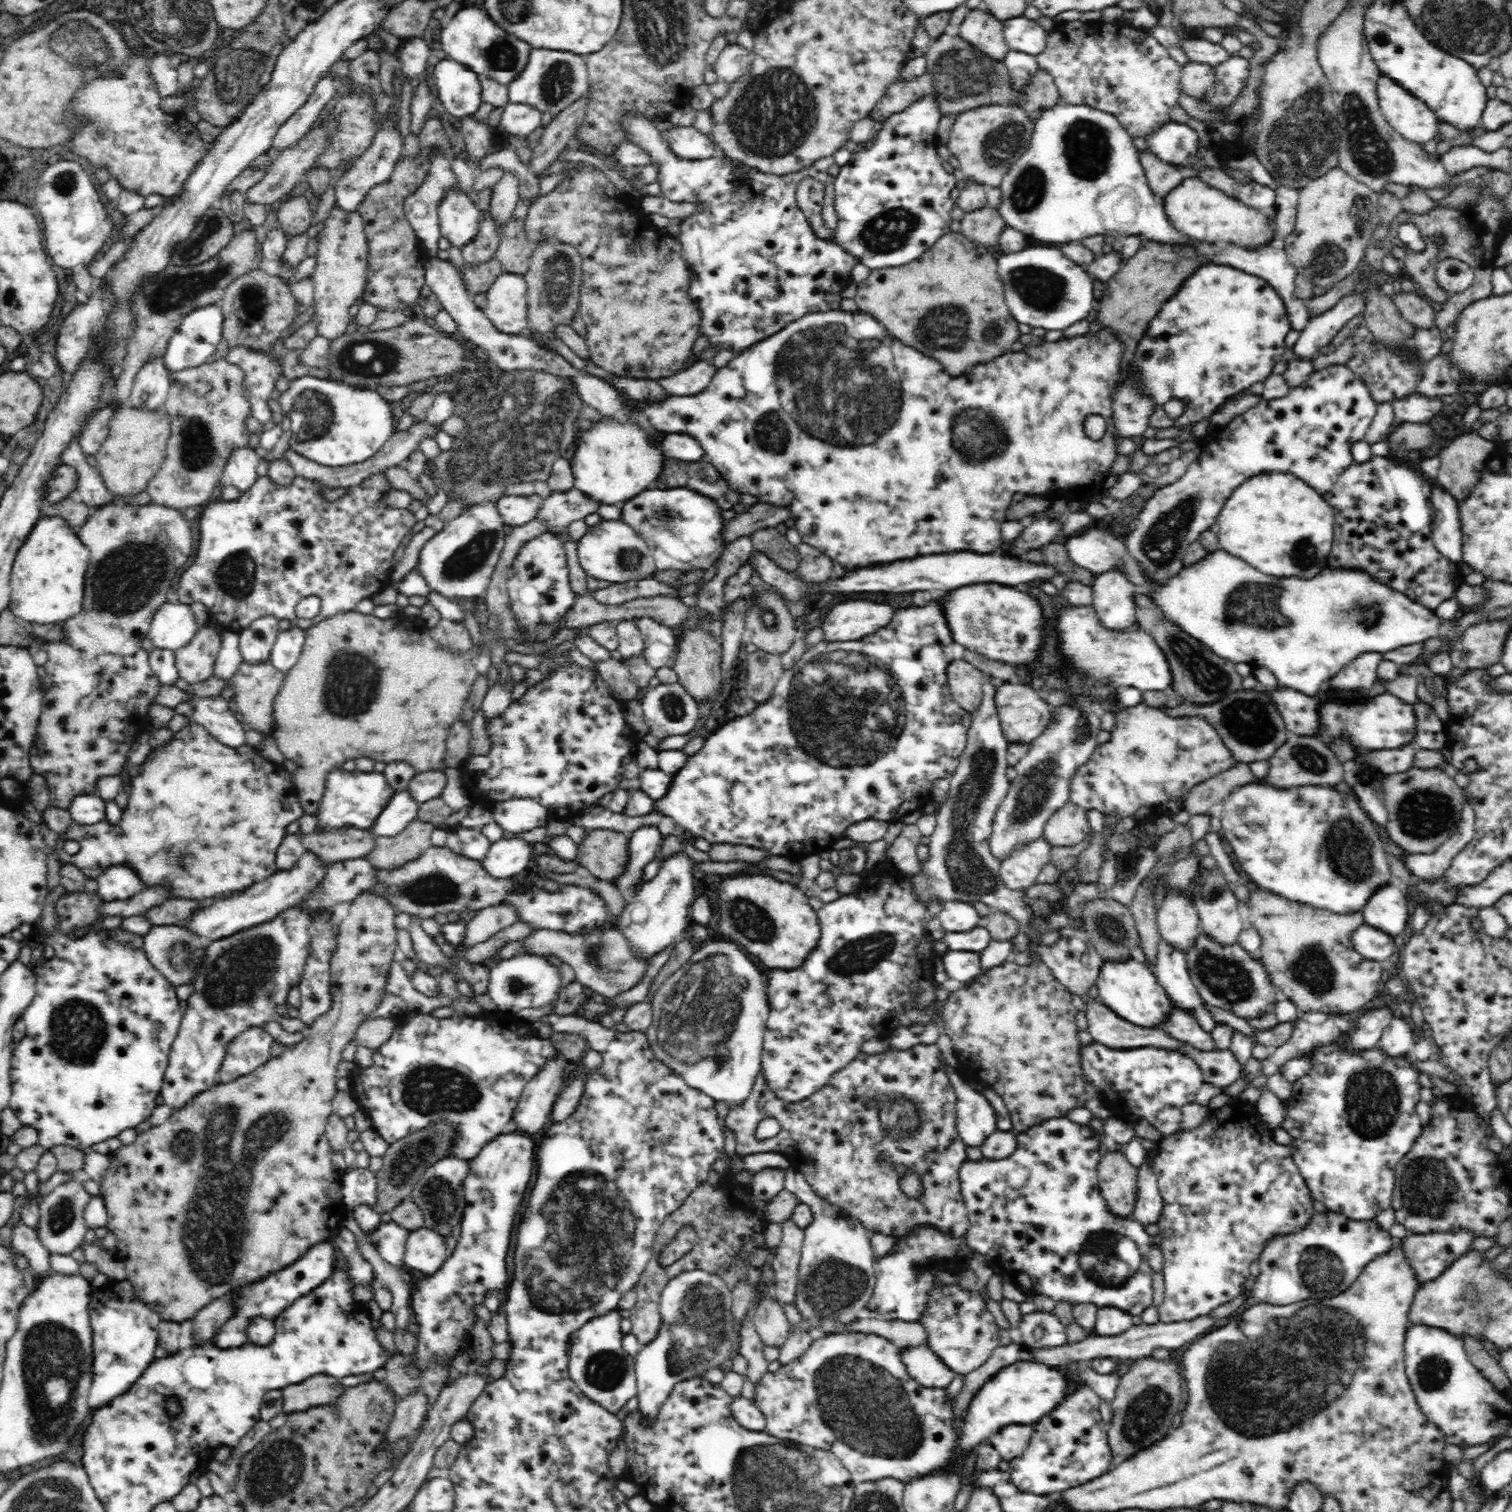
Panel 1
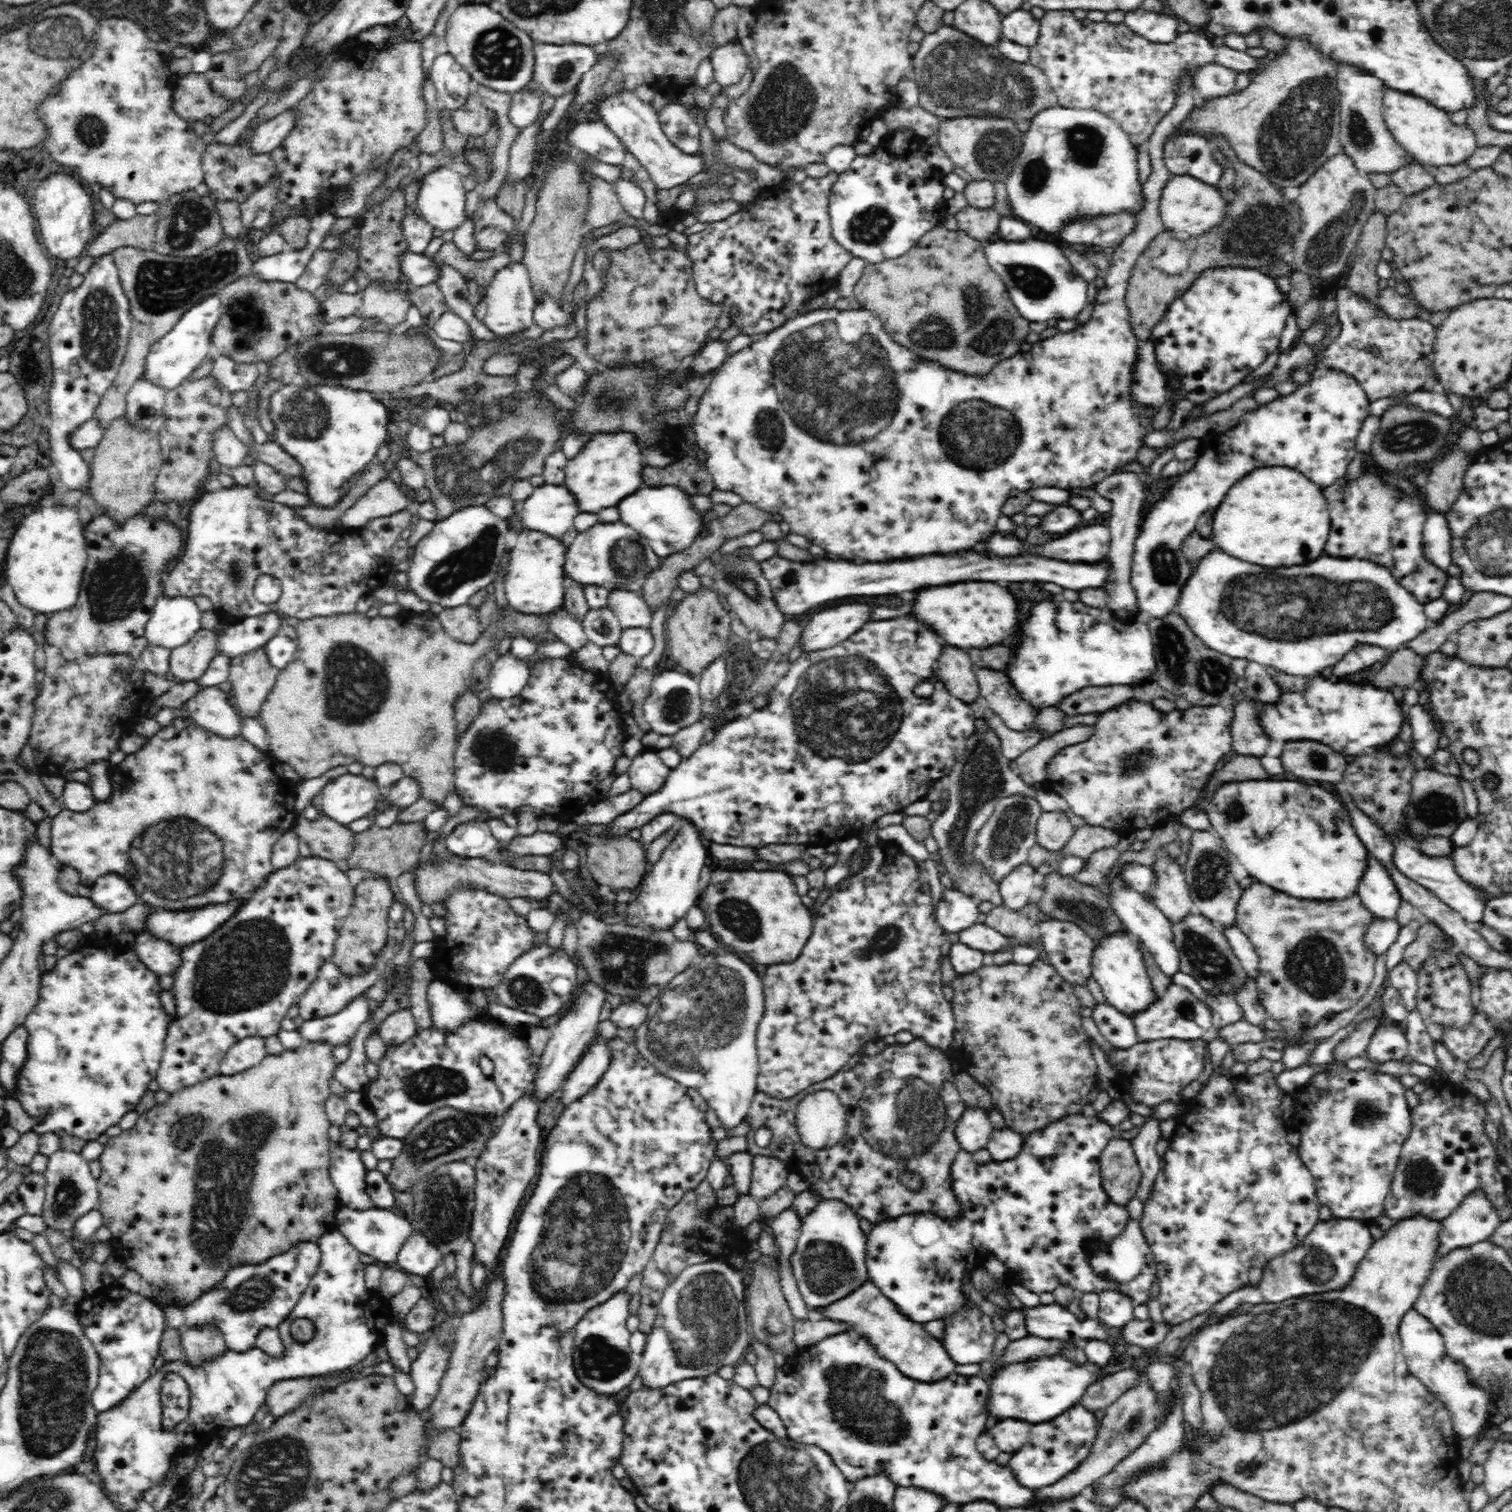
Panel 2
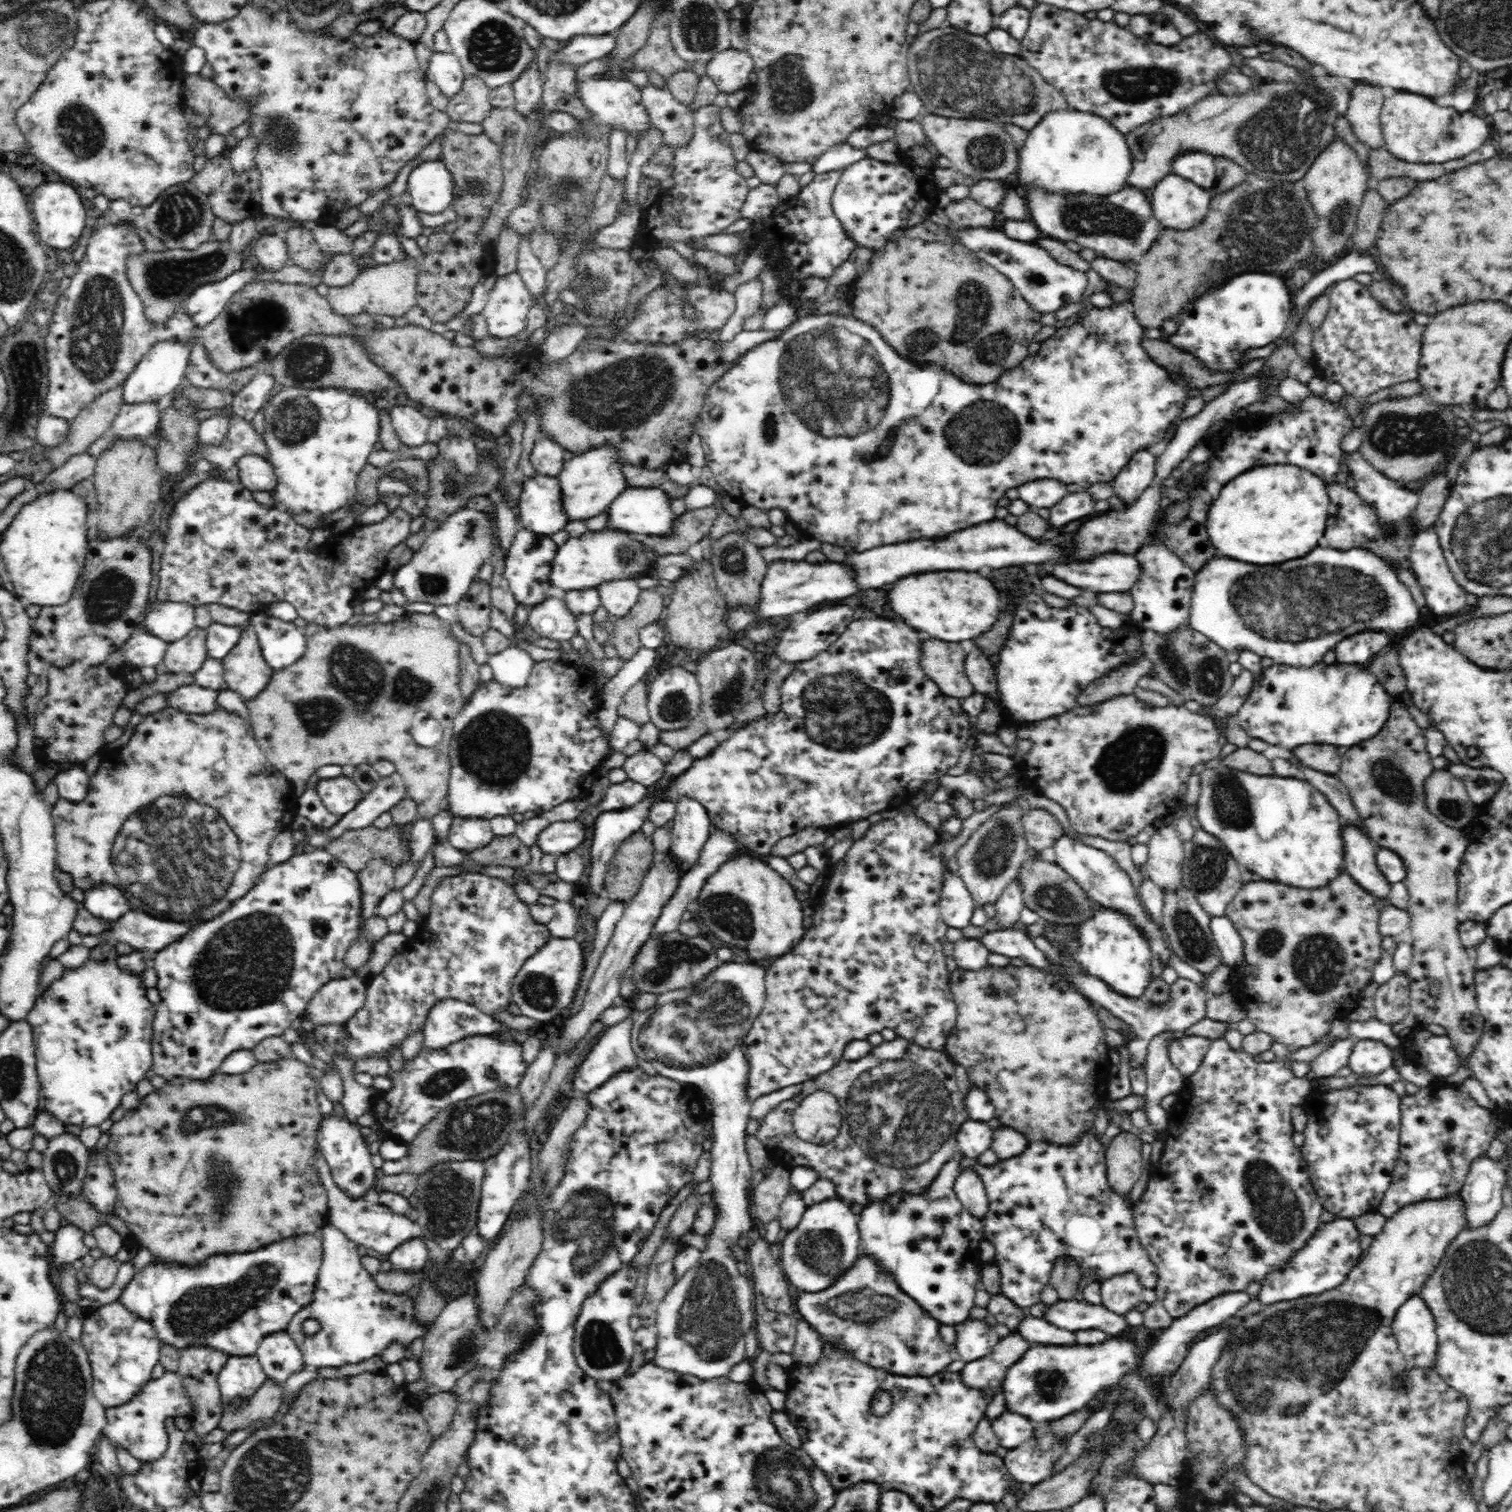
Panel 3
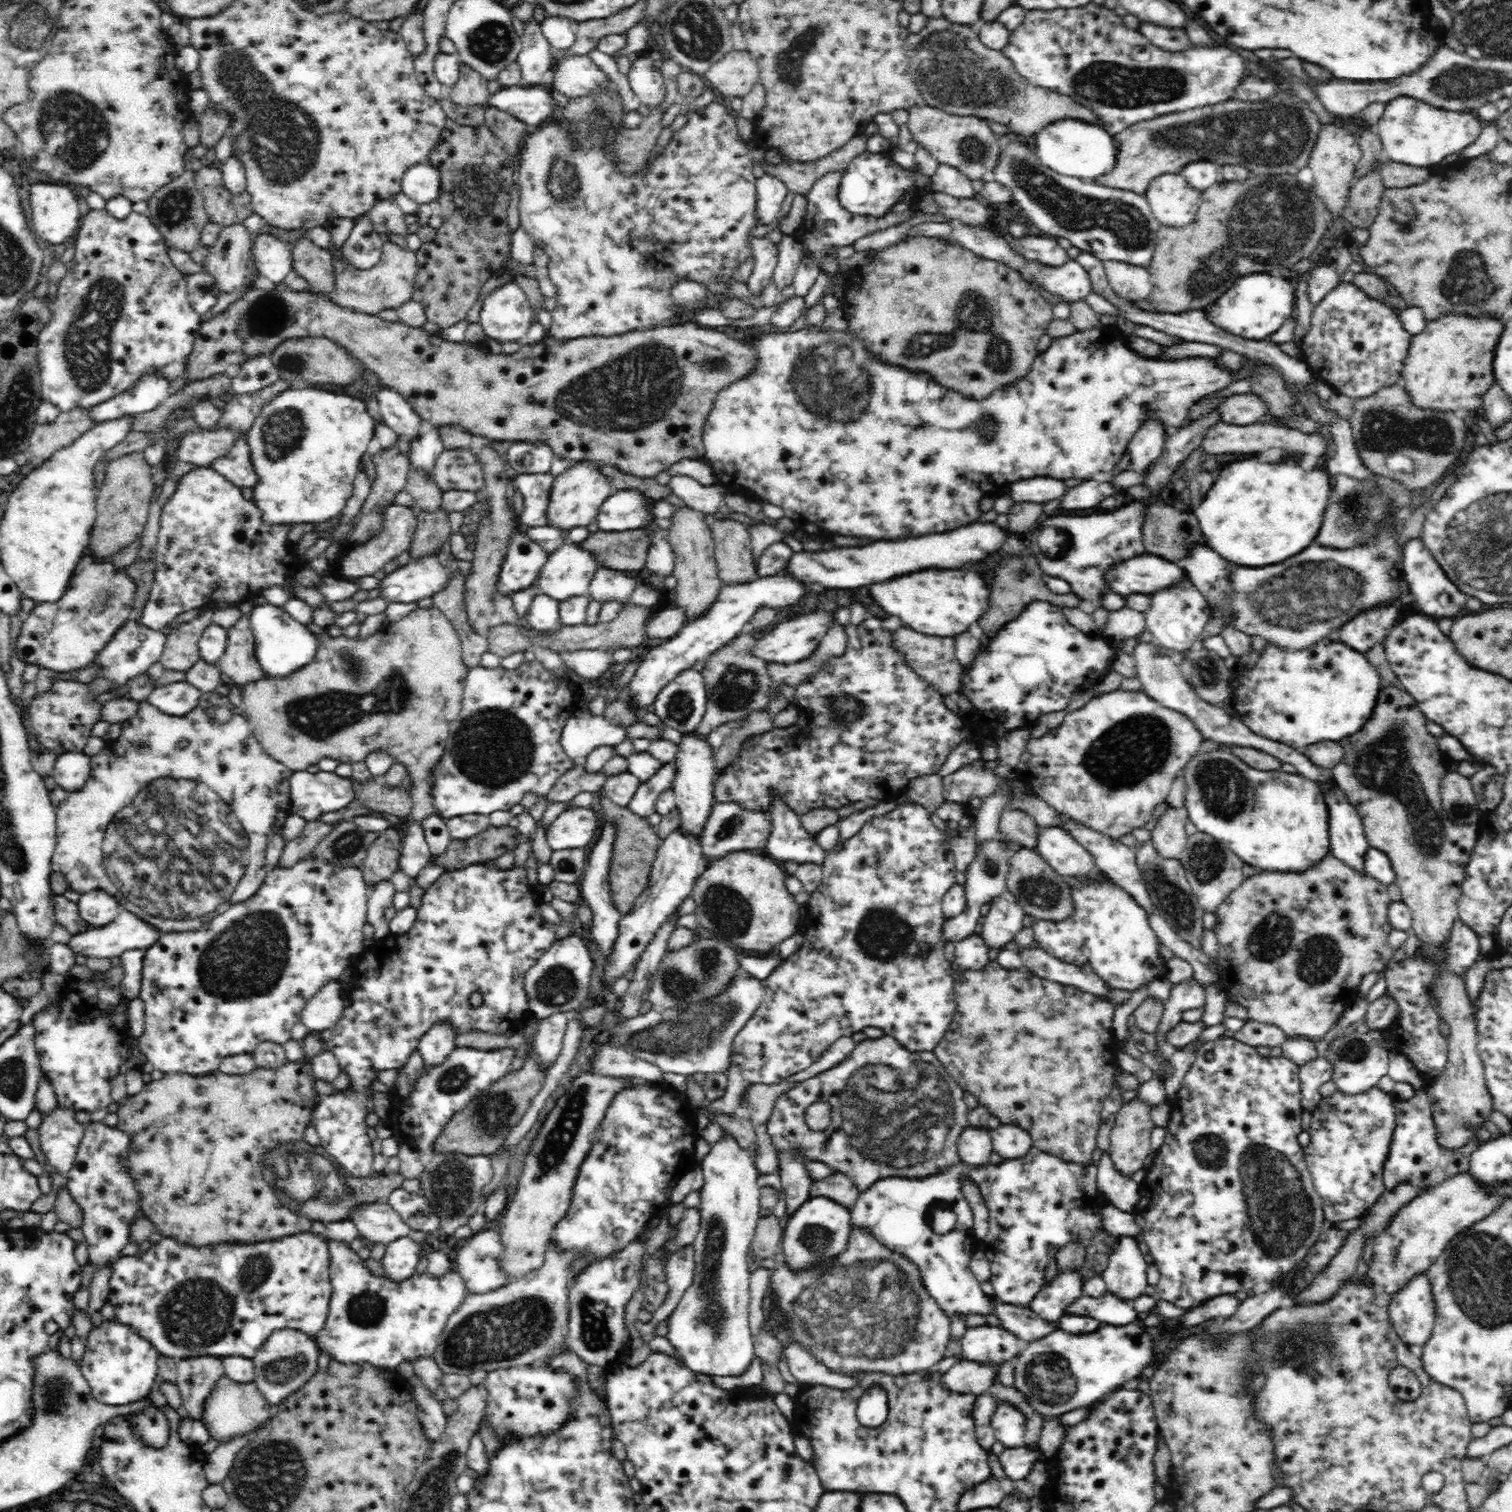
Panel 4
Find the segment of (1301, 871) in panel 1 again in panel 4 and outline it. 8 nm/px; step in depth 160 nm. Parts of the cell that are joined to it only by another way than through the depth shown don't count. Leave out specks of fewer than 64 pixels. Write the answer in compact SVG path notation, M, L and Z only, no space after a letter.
M1228 746L1224 748L1208 748L1206 752L1202 752L1201 750L1196 751L1186 761L1181 771L1184 784L1186 784L1183 806L1186 809L1187 817L1190 822L1192 822L1200 832L1209 834L1217 841L1228 845L1228 848L1236 854L1236 856L1239 856L1244 863L1250 866L1258 866L1258 868L1262 868L1262 870L1303 871L1314 866L1314 864L1318 864L1322 858L1326 858L1325 854L1331 850L1329 847L1327 806L1324 802L1323 791L1316 781L1308 780L1308 778L1298 776L1298 774L1280 772L1280 770L1268 770L1268 772L1264 772L1264 770L1250 768L1244 760L1240 760L1236 754L1232 754Z

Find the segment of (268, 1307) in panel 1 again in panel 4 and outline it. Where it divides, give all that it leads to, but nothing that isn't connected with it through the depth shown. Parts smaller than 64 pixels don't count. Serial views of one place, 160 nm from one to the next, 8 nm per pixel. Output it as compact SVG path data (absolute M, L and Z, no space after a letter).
M304 1232L279 1239L242 1244L222 1241L208 1246L182 1244L174 1235L162 1236L140 1256L124 1255L110 1267L107 1301L114 1308L115 1321L129 1326L162 1356L175 1360L230 1355L252 1359L274 1330L294 1327L312 1337L324 1330L328 1320L332 1298L330 1249L328 1240L320 1234Z

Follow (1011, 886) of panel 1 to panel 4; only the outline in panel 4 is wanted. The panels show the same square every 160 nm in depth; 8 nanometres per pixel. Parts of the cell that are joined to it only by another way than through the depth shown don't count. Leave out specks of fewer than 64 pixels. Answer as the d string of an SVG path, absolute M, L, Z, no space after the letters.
M1007 890L994 897L989 904L990 910L984 916L979 936L988 948L1004 949L1024 927L1022 920L1025 912Z

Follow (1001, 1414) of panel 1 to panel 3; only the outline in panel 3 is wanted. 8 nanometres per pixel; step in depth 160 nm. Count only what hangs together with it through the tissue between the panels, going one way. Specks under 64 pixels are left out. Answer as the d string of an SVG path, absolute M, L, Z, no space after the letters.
M1108 1335L1104 1342L1098 1344L1042 1344L1028 1347L1024 1354L1008 1369L1001 1384L1004 1393L1006 1409L1018 1410L1016 1413L1026 1415L1030 1420L1037 1423L1046 1423L1058 1420L1064 1415L1072 1414L1082 1408L1090 1406L1090 1402L1102 1390L1108 1390L1120 1382L1128 1372L1141 1363L1142 1350L1140 1344L1130 1340L1131 1338L1120 1338L1121 1336Z

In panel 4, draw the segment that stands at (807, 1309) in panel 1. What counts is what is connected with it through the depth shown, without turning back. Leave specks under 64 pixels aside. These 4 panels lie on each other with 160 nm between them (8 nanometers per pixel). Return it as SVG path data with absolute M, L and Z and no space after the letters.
M816 1196L806 1200L796 1212L786 1217L783 1225L779 1258L796 1271L808 1270L813 1262L820 1262L822 1258L838 1256L845 1249L852 1228L849 1210L826 1196Z

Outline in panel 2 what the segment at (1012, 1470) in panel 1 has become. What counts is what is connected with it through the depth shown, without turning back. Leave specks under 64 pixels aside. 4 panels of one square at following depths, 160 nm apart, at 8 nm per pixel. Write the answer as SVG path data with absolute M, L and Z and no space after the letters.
M1081 1403L1051 1421L1033 1423L1028 1442L1010 1457L1009 1469L1019 1483L1034 1490L1054 1484L1073 1471L1089 1453L1100 1421Z

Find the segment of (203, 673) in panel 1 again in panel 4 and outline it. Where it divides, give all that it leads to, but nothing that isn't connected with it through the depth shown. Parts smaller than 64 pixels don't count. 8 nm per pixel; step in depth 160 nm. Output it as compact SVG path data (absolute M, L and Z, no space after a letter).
M213 612L194 618L188 623L182 623L174 632L166 635L166 642L159 662L168 670L186 672L200 660L198 641L204 630L212 624Z

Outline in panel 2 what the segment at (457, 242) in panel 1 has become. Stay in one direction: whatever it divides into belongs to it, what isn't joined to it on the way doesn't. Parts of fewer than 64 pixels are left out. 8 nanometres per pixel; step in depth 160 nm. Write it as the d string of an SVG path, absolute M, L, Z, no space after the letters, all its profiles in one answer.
M440 166L419 179L416 201L419 214L434 228L456 230L468 220L465 212L466 180L446 166Z

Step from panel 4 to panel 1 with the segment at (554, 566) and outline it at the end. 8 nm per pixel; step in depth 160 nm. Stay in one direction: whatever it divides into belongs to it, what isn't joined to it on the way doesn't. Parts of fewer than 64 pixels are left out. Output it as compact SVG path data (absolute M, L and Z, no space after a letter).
M620 519L602 520L596 526L587 528L586 534L576 544L579 565L590 578L609 583L626 583L645 580L657 571L656 561L646 541Z

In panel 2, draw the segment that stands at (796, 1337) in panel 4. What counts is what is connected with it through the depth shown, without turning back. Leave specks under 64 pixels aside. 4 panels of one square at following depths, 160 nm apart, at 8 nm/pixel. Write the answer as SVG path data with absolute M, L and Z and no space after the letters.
M870 1278L850 1290L842 1298L814 1307L812 1313L832 1322L846 1324L848 1330L853 1330L866 1339L866 1343L880 1358L891 1362L908 1378L934 1382L946 1378L957 1365L948 1354L945 1344L926 1332L923 1322L912 1321L906 1313L902 1313L896 1301L890 1299Z

